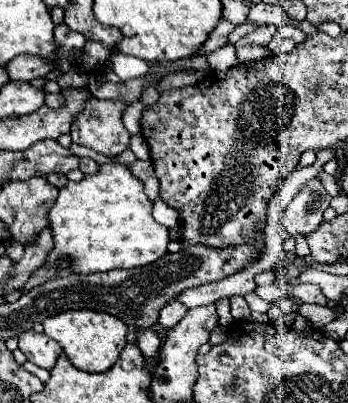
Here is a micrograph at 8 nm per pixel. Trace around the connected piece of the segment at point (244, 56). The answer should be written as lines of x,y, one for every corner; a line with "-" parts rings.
246,46
246,48
237,48
236,54
240,63
246,63
266,58
268,50
264,46

